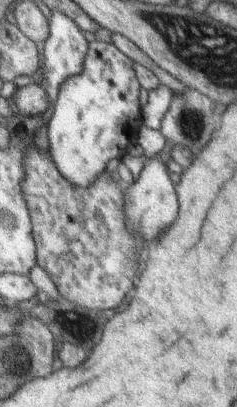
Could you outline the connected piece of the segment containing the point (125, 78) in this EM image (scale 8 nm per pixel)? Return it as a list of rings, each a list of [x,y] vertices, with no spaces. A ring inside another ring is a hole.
[[[90,38],[85,71],[81,75],[70,77],[61,88],[53,118],[47,128],[49,146],[58,170],[70,181],[71,185],[79,189],[92,187],[97,179],[107,172],[110,160],[125,159],[128,146],[132,146],[134,142],[136,128],[140,128],[141,124],[136,124],[140,120],[139,82],[136,82],[137,76],[134,76],[133,63],[114,44]]]

